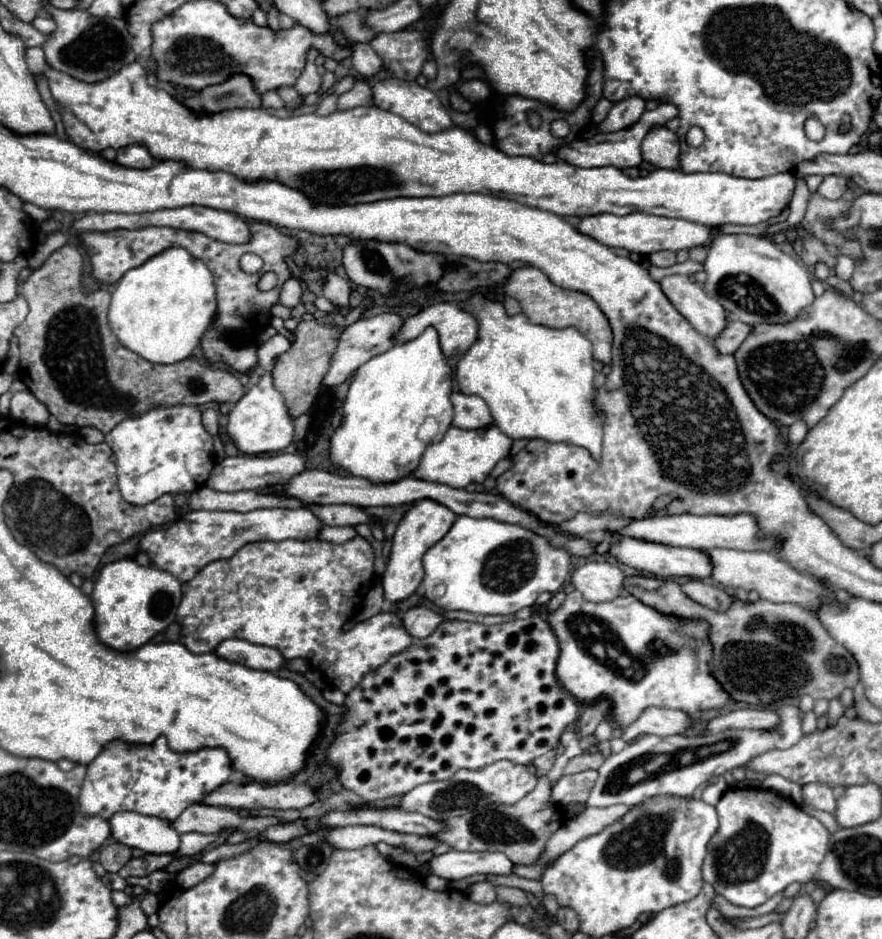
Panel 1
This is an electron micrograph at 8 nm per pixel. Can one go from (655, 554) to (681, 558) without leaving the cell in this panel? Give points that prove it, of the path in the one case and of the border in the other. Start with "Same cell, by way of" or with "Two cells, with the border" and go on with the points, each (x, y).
Same cell, by way of (669, 556)

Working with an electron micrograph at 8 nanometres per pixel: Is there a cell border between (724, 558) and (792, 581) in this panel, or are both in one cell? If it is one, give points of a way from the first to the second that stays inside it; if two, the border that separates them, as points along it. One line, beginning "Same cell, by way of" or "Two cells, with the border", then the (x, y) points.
Same cell, by way of (757, 576), (790, 578)

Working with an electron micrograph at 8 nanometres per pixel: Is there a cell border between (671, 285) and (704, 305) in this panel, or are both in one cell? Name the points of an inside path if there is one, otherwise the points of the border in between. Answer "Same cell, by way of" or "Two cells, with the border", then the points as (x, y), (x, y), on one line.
Same cell, by way of (688, 289)

